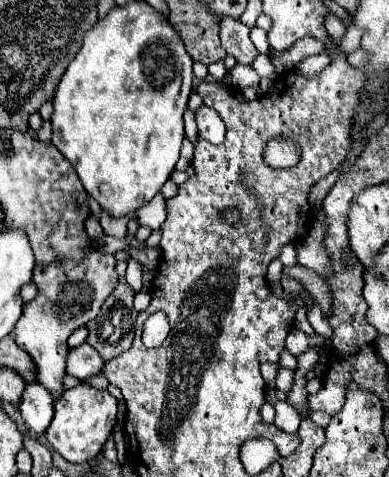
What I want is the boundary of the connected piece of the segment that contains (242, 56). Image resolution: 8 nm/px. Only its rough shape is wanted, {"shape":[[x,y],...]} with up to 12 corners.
{"shape":[[238,19],[220,21],[226,53],[240,65],[260,55],[250,29]]}

